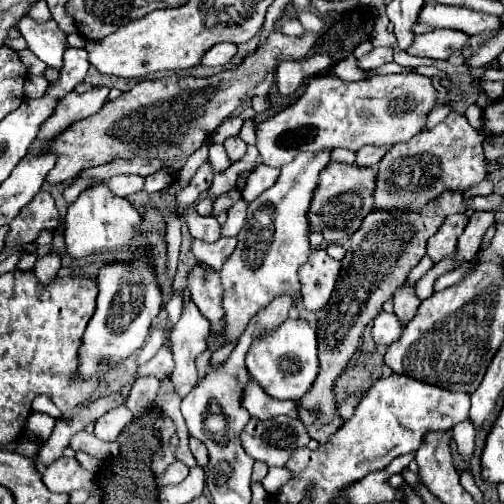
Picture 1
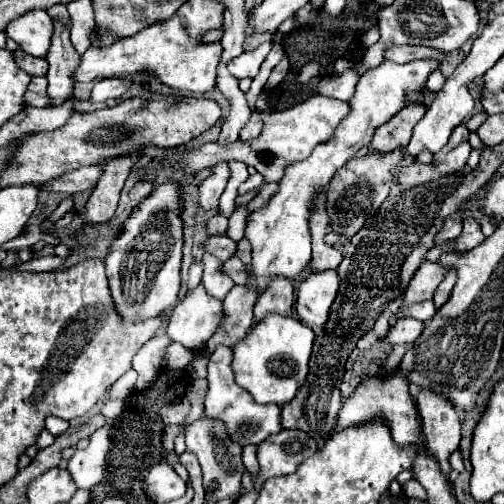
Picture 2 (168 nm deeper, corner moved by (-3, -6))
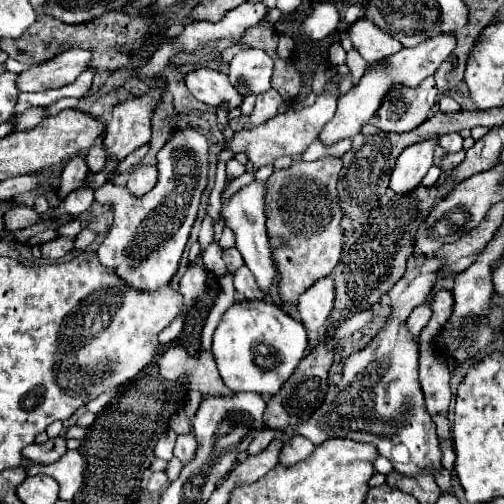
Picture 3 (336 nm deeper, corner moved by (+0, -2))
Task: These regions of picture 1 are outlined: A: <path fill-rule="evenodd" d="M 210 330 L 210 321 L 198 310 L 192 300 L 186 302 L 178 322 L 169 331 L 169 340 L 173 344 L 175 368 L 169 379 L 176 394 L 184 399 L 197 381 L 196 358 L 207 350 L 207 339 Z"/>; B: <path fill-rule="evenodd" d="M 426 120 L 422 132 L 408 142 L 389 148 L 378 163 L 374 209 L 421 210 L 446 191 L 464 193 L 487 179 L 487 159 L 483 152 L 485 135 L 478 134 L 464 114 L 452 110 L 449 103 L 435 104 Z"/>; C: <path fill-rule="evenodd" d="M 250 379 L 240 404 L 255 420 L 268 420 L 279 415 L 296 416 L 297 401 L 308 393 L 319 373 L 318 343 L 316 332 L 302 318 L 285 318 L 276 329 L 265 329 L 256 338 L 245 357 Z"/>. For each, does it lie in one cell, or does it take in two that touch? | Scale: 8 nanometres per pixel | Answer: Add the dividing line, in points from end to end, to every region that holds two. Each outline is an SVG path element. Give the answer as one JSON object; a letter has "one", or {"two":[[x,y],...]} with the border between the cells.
{"A":"one","B":{"two":[[451,109],[435,126],[424,129]]},"C":{"two":[[250,379],[254,380],[269,396],[281,400],[296,401]]}}

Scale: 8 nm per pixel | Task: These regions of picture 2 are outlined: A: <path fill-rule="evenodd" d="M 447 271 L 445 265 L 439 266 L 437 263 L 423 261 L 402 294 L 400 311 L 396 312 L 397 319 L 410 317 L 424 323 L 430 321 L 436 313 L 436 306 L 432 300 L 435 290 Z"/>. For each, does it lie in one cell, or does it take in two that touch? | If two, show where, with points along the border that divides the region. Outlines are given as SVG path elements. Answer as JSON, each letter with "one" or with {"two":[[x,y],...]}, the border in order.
{"A":{"two":[[431,299],[411,304],[400,311]]}}

